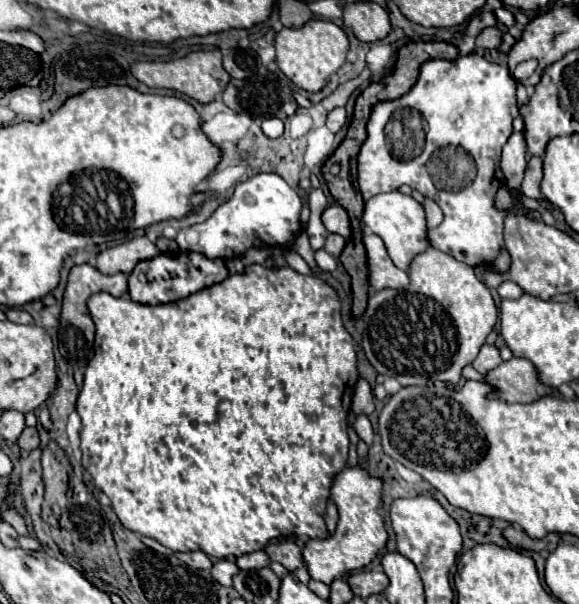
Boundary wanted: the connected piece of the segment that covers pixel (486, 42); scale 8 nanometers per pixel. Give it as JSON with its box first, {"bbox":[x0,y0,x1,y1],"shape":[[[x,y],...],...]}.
{"bbox":[476,26,502,48],"shape":[[[492,26],[492,28],[484,28],[478,36],[476,36],[476,46],[480,48],[498,48],[500,46],[500,38],[502,38],[502,30]]]}

